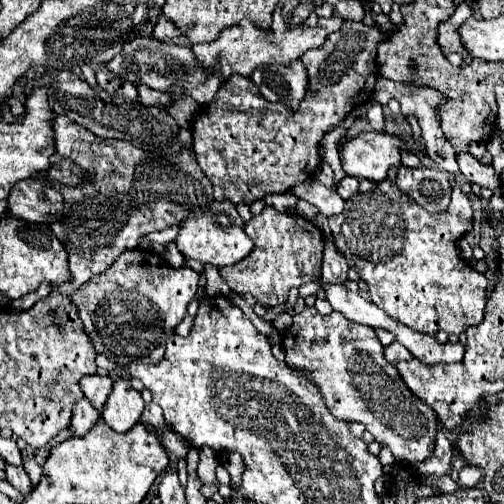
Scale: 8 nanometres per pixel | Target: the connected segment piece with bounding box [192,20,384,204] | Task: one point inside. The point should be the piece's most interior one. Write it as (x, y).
(277, 148)

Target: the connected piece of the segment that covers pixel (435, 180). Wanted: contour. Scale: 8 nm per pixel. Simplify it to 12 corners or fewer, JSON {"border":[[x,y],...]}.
{"border":[[400,166],[396,186],[430,214],[450,202],[448,172]]}

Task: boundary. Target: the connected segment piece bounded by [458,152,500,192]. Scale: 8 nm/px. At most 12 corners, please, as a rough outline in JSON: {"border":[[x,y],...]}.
{"border":[[458,154],[460,172],[472,184],[500,188],[492,164],[472,154]]}

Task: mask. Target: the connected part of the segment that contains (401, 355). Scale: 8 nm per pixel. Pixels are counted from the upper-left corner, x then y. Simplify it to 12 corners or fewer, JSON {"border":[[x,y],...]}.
{"border":[[396,340],[386,346],[386,360],[392,364],[412,360],[412,354]]}

